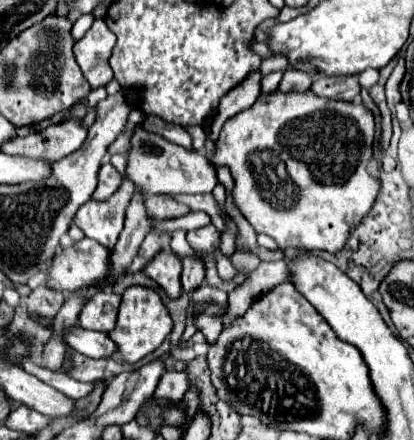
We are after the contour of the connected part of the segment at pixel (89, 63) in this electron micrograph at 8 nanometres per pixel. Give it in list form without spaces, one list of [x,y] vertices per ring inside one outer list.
[[[96,19],[92,29],[74,45],[76,61],[88,79],[92,89],[106,87],[112,79],[112,67],[108,65],[116,35],[106,27],[104,19]]]

